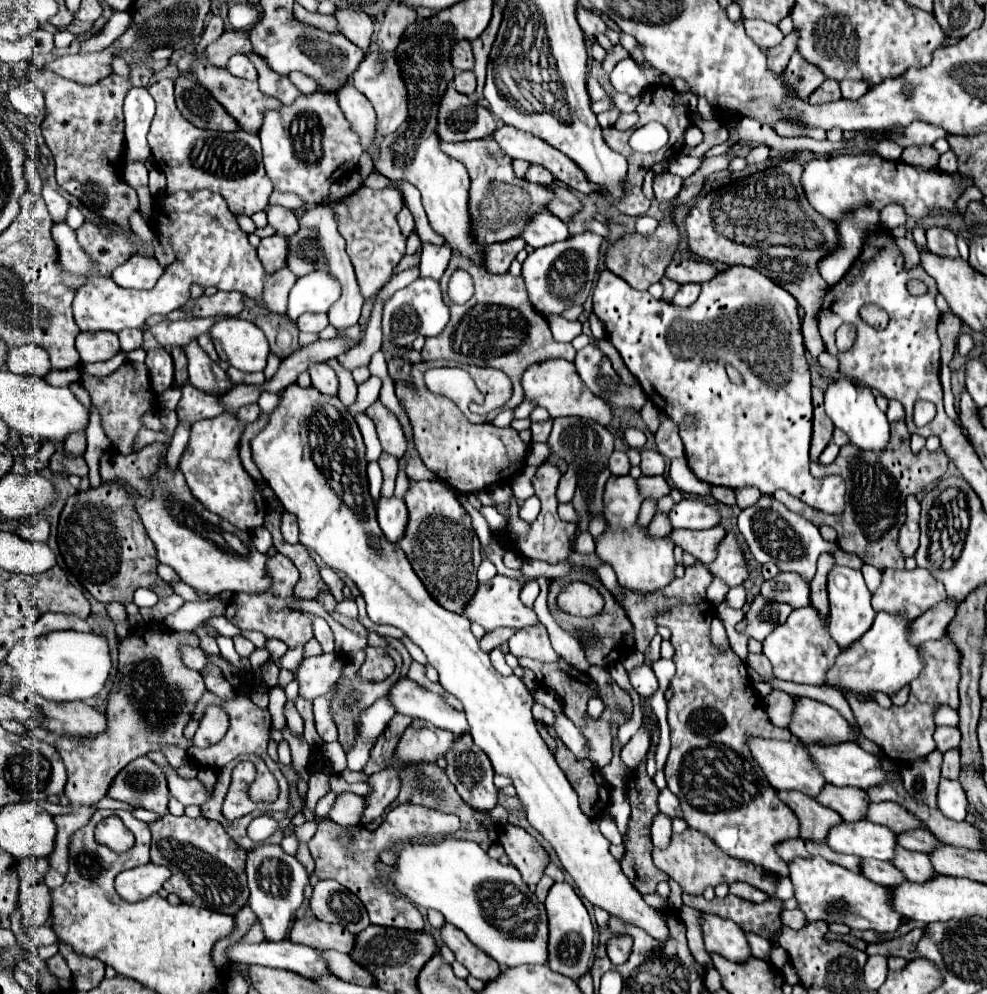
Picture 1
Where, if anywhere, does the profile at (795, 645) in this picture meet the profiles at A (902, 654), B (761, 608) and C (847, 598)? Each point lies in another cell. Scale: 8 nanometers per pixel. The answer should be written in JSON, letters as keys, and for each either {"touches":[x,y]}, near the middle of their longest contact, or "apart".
{"A":{"touches":[831,666]},"B":{"touches":[778,625]},"C":{"touches":[831,635]}}

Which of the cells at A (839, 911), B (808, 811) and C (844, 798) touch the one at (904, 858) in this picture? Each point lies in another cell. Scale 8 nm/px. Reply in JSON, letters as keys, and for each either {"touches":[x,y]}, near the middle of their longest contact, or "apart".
{"A":"apart","B":"apart","C":"apart"}

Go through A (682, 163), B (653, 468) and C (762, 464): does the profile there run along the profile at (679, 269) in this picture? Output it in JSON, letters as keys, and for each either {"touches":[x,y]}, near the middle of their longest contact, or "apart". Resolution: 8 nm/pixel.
{"A":"apart","B":"apart","C":{"touches":[712,277]}}

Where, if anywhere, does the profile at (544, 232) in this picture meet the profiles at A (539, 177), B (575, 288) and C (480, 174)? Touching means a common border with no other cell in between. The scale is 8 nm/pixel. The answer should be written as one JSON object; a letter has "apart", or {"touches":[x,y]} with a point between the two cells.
{"A":"apart","B":{"touches":[552,243]},"C":{"touches":[537,214]}}

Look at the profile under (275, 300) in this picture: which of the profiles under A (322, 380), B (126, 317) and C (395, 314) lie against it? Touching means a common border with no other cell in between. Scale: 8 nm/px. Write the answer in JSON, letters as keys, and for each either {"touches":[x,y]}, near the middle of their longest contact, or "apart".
{"A":"apart","B":{"touches":[262,296]},"C":"apart"}

